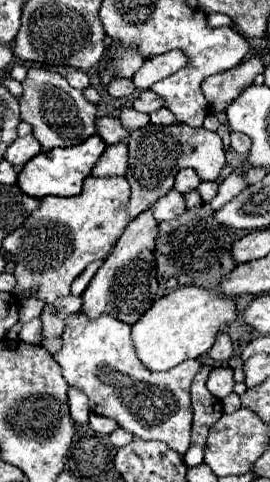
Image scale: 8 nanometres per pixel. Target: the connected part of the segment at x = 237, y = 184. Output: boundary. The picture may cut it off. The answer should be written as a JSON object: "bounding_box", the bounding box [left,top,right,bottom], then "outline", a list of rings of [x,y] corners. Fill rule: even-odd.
{"bounding_box":[209,170,247,210],"outline":[[[237,170],[237,172],[233,172],[233,174],[229,174],[221,184],[219,184],[219,190],[217,190],[217,194],[215,194],[215,198],[209,202],[211,204],[211,208],[213,210],[217,210],[219,206],[223,206],[225,202],[229,202],[231,198],[235,198],[241,190],[245,190],[247,188],[247,182],[245,182],[245,178],[243,178],[243,172],[241,170]]]}

